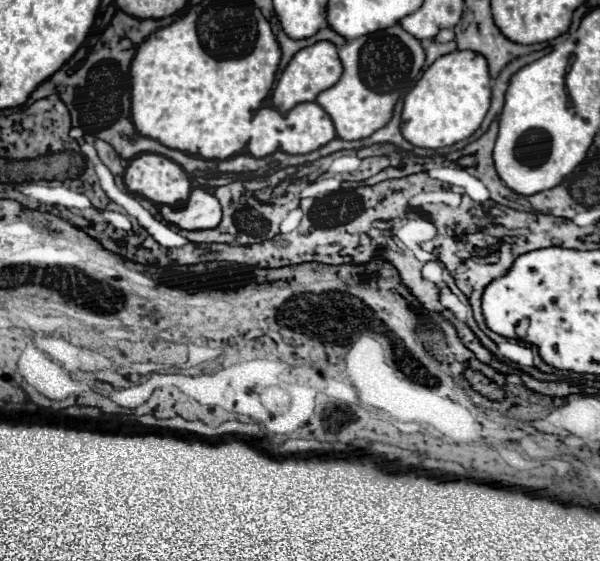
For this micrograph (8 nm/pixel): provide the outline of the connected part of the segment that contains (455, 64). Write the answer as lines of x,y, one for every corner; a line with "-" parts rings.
470,50
446,54
422,74
404,98
402,136
418,148
452,146
480,128
490,106
490,94
490,74
484,56

